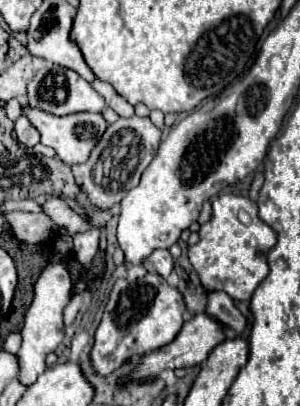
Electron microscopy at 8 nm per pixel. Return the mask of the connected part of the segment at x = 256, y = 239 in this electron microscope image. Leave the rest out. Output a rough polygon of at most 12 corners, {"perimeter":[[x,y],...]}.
{"perimeter":[[213,199],[189,259],[201,283],[249,301],[277,243],[257,203]]}

